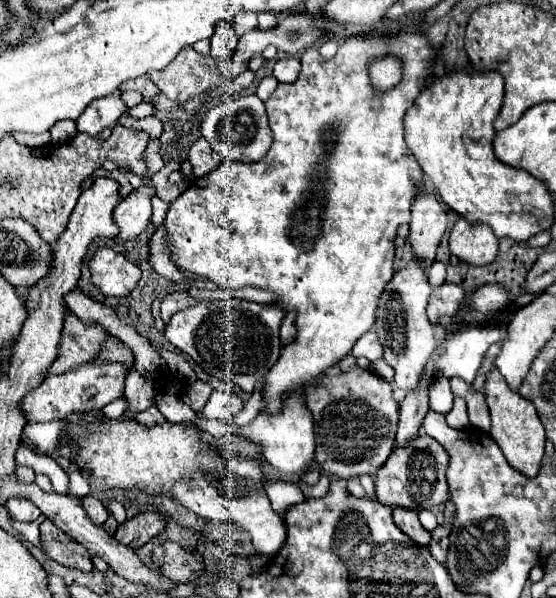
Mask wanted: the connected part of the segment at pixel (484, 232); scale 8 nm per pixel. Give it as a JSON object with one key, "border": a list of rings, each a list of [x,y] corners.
{"border":[[[460,218],[450,232],[450,252],[468,264],[484,266],[494,262],[498,254],[498,238],[488,226],[472,226]]]}

